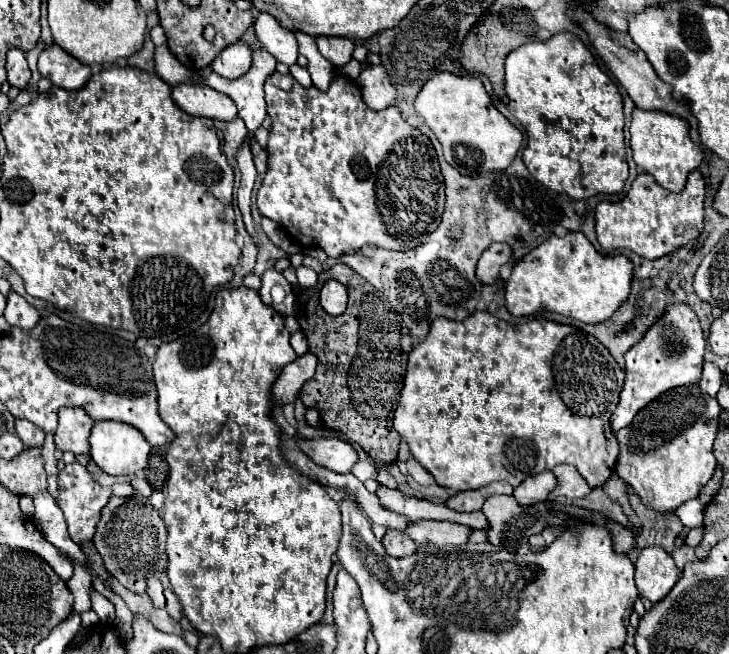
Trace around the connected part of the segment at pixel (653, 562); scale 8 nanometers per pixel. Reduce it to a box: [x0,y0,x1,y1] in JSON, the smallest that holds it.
[635,546,679,604]

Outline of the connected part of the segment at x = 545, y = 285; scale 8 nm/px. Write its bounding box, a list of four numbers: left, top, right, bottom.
[505,232,633,324]

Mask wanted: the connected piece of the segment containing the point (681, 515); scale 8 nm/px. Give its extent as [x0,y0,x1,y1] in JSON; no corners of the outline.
[675,498,703,528]

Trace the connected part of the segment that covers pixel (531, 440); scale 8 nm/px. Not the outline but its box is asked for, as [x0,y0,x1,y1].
[393,310,625,492]

